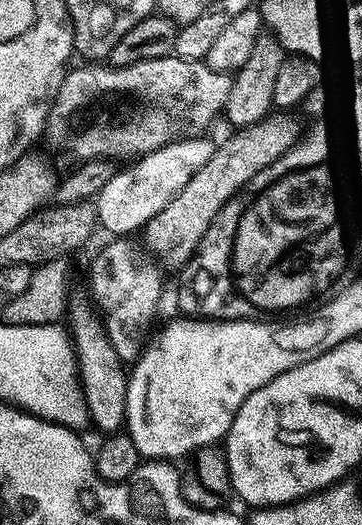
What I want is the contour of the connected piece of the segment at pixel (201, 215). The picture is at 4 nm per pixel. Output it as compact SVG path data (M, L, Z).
M270 115L259 123L242 125L226 139L222 145L214 148L211 159L195 171L191 183L179 191L157 215L145 225L143 236L145 245L169 269L180 271L193 258L193 252L199 247L207 227L216 219L219 210L224 207L255 174L263 171L275 159L279 159L299 140L297 125L289 117Z

